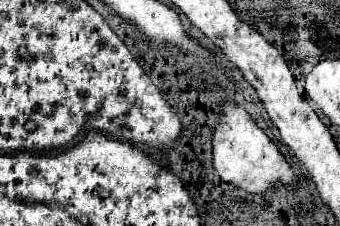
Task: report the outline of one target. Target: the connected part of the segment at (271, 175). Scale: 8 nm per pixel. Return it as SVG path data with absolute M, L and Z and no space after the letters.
M227 103L221 113L223 117L213 133L213 165L223 181L237 185L249 193L267 193L279 183L295 183L295 173L287 165L285 157L255 125L245 109L237 107L235 103Z

